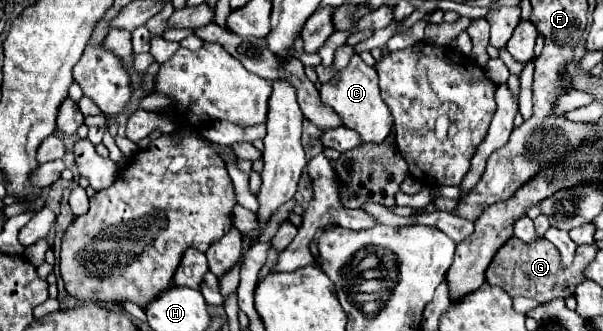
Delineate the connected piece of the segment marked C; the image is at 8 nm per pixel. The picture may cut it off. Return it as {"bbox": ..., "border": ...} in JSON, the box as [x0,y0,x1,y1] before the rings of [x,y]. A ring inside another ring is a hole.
{"bbox":[319,56,393,142],"border":[[[353,56],[351,62],[339,72],[337,80],[327,82],[319,90],[321,100],[331,106],[343,120],[343,126],[357,130],[363,142],[383,142],[393,128],[393,116],[379,94],[379,78],[375,68],[367,66],[359,56]]]}

